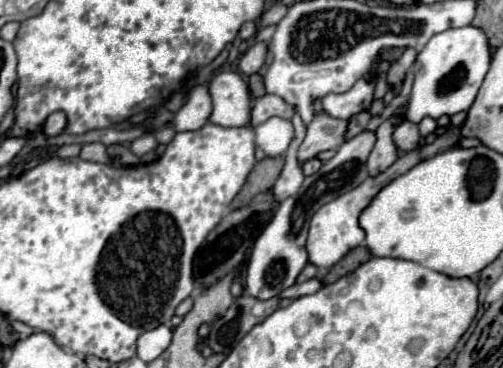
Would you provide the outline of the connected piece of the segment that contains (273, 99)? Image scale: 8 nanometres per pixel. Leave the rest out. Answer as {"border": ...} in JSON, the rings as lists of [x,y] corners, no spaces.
{"border":[[[263,95],[255,103],[255,125],[267,121],[269,117],[287,117],[293,119],[295,109],[287,105],[281,97],[277,95]]]}

